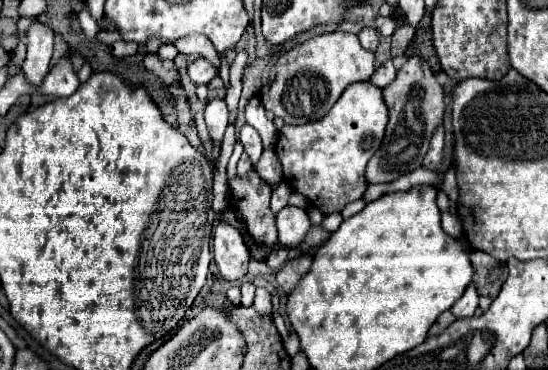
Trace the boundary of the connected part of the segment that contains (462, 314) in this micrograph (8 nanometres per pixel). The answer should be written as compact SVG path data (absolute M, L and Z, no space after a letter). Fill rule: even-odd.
M470 284L466 288L466 292L462 294L462 298L458 298L458 302L454 302L450 312L456 318L468 318L468 316L474 316L476 308L478 308L478 294L476 294L476 288Z

